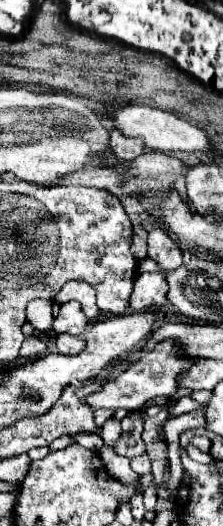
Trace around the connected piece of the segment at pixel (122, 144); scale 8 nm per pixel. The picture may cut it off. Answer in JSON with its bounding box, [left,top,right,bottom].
[110,129,145,159]

